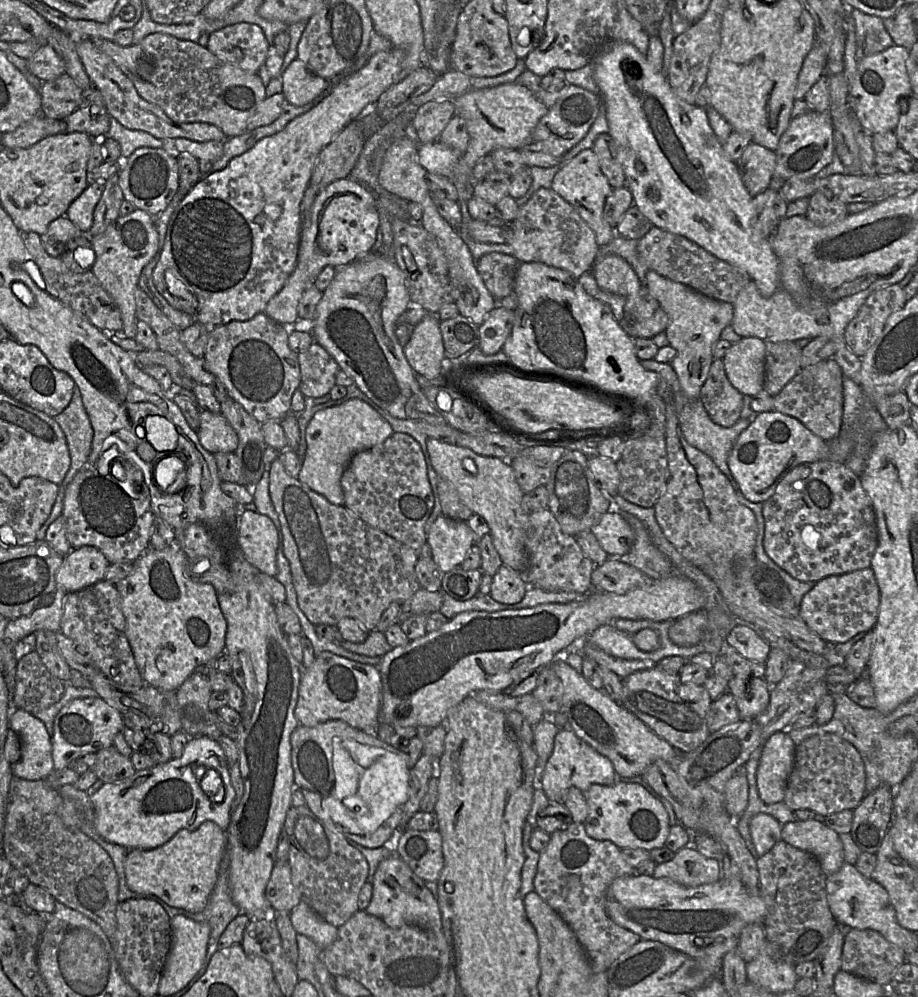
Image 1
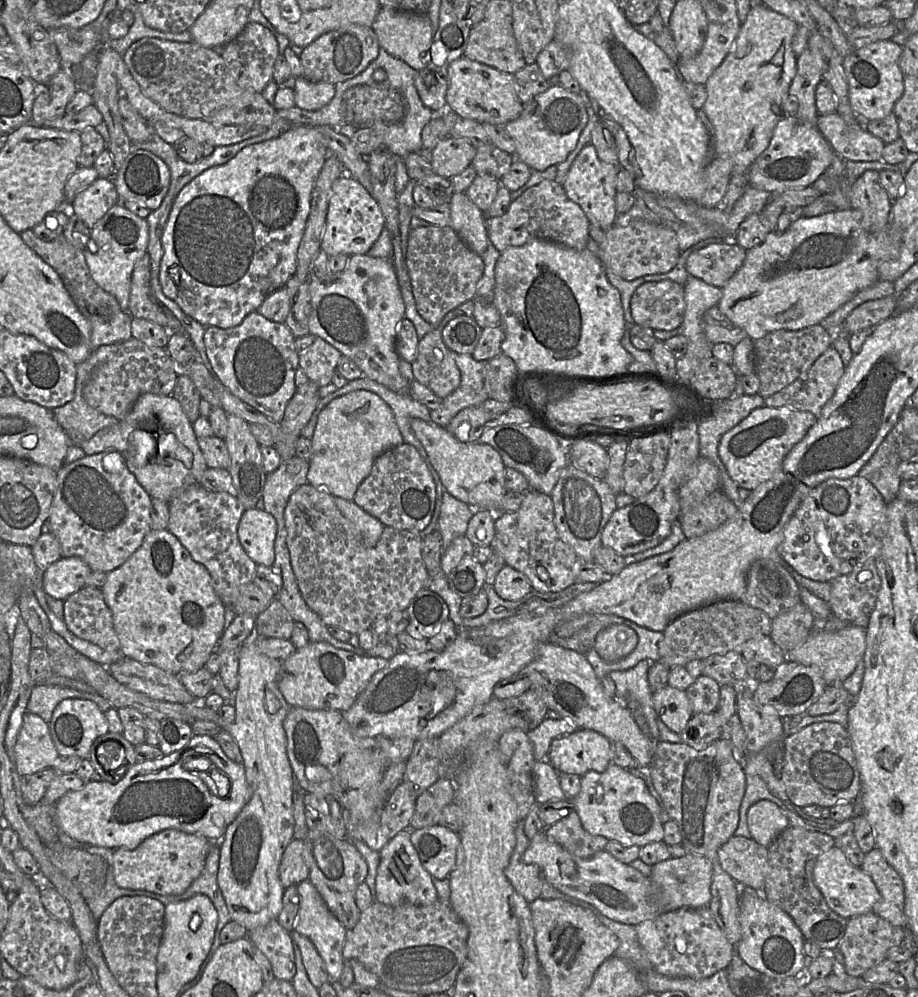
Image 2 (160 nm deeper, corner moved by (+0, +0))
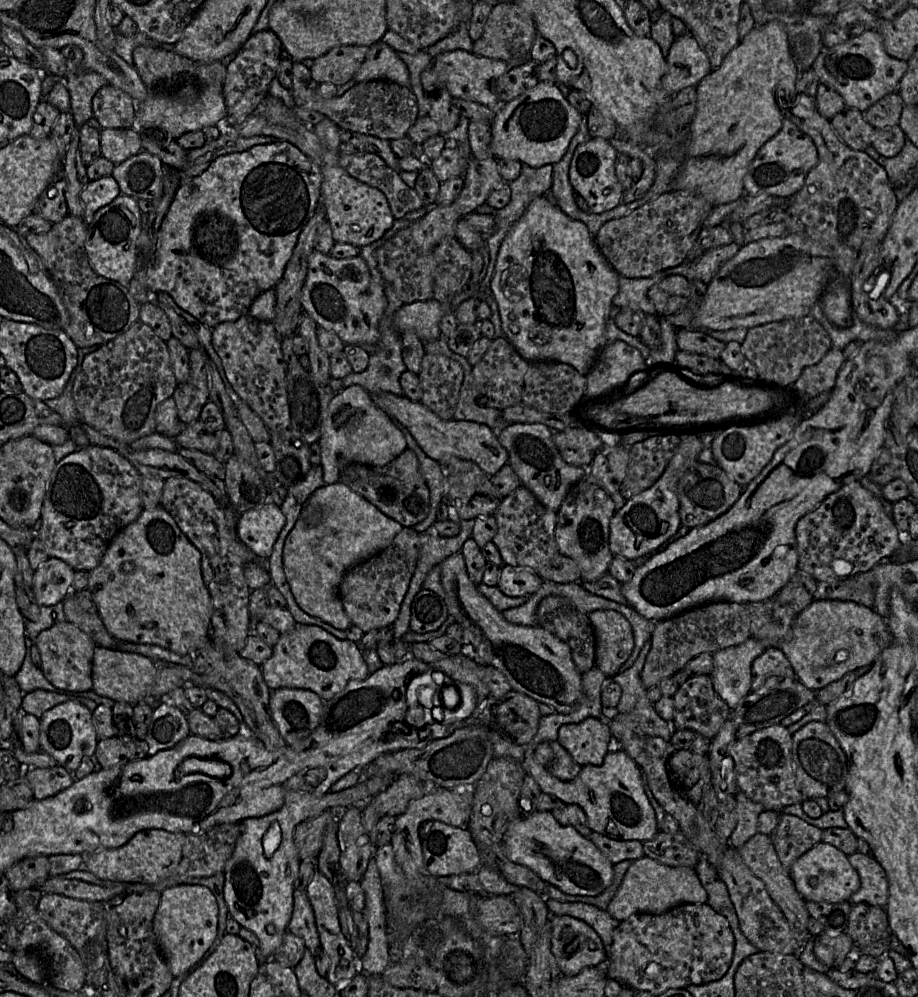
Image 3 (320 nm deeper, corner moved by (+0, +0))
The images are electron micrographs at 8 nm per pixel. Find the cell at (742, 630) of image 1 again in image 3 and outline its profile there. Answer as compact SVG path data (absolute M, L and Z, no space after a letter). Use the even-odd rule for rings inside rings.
M778 647L767 648L753 661L751 691L763 687L771 677L796 678L790 661Z

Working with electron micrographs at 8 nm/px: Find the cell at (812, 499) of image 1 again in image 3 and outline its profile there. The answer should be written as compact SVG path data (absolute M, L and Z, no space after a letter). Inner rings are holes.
M859 481L831 493L796 524L798 568L817 582L835 582L871 570L901 546L899 531L878 500Z

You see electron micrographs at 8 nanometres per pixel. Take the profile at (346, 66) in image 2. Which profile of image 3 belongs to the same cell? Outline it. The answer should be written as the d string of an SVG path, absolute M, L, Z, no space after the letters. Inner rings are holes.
M343 45L332 48L313 60L310 68L316 83L341 86L351 80L363 64L369 51L368 46Z

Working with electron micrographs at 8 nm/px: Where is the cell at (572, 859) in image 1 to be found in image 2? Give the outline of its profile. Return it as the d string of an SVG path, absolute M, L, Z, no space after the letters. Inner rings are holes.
M576 810L545 829L549 841L562 846L572 855L589 858L603 851L609 841L603 836L592 835L582 826Z

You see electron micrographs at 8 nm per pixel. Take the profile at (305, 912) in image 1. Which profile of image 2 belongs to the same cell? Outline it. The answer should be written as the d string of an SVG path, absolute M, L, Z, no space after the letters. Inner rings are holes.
M309 879L299 883L297 885L297 891L299 894L299 910L294 922L294 931L308 937L313 942L326 964L329 981L340 981L344 969L343 948L345 945L347 929L332 914Z

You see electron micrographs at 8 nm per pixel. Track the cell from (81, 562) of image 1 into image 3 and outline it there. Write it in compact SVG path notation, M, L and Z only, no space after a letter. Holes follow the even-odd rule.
M48 558L33 574L33 599L40 606L53 606L71 592L74 569L58 558Z

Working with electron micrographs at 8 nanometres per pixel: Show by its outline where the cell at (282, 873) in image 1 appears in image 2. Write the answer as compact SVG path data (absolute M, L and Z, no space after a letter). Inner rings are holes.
M293 838L282 855L279 878L285 889L308 879L309 868L304 859L304 850L304 840Z

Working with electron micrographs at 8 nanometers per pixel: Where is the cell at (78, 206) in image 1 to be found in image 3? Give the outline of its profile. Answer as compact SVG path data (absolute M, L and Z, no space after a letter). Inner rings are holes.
M112 175L89 181L81 193L84 204L83 219L86 225L93 220L96 211L110 204L119 195L121 195L121 190Z

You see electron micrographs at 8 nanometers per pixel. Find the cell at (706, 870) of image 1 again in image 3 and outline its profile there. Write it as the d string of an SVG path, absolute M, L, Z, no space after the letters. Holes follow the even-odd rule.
M643 856L635 860L628 868L606 911L611 917L621 922L633 914L660 915L678 905L707 903L707 899L707 892L694 868L688 866L671 867Z

